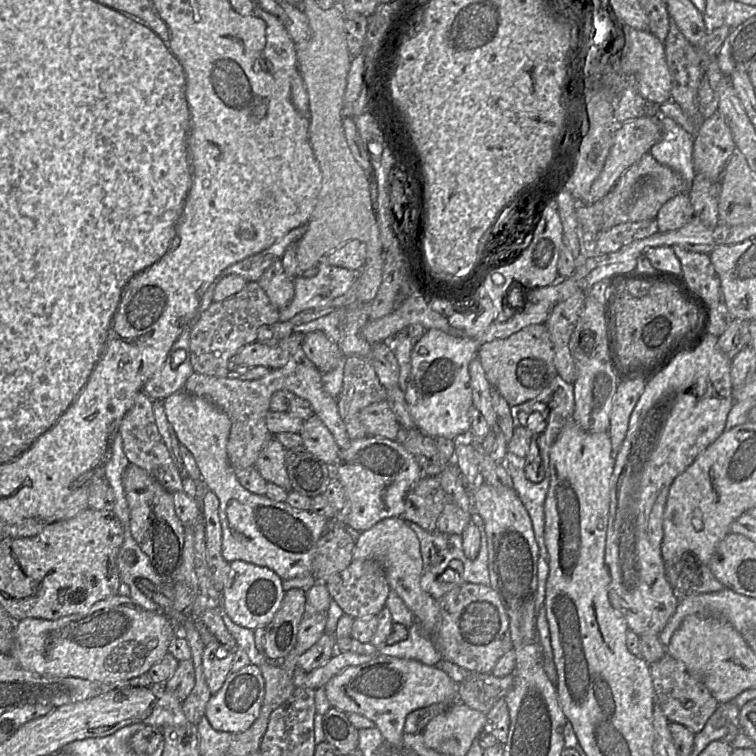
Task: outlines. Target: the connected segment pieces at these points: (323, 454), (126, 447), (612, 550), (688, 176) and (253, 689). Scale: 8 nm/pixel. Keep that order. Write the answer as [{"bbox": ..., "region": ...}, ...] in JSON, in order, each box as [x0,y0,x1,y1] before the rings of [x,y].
[{"bbox":[300,416,340,466],"region":[[[317,416],[303,422],[300,430],[302,445],[330,466],[335,466],[340,448],[329,429]]]},{"bbox":[118,390,182,493],"region":[[[142,390],[137,394],[132,407],[127,411],[119,426],[118,433],[122,436],[123,451],[131,464],[144,469],[156,479],[167,491],[174,493],[182,491],[180,472],[171,458],[170,452],[164,444],[157,429],[154,412],[154,401]]]},{"bbox":[605,333,734,636],"region":[[[708,333],[696,350],[678,354],[663,371],[646,382],[631,413],[626,436],[615,451],[605,548],[605,564],[610,575],[608,598],[613,608],[625,618],[629,629],[639,636],[658,636],[680,601],[680,595],[666,577],[661,555],[665,505],[674,480],[726,430],[727,418],[734,405],[731,380],[731,359],[719,349],[718,337]]]},{"bbox":[648,115,697,188],"region":[[[667,115],[660,116],[660,127],[661,138],[648,153],[679,174],[689,188],[697,174],[693,160],[694,136]]]},{"bbox":[205,664,265,734],"region":[[[250,664],[238,671],[231,671],[222,687],[206,705],[205,717],[213,729],[231,734],[246,731],[260,714],[265,696],[265,681],[260,667]]]}]

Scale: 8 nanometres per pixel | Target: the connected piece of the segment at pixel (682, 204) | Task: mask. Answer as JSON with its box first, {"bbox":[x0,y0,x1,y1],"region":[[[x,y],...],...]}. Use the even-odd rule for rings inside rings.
{"bbox":[656,193,694,233],"region":[[[680,193],[667,201],[658,211],[656,221],[659,233],[677,230],[686,225],[694,216],[687,193]]]}

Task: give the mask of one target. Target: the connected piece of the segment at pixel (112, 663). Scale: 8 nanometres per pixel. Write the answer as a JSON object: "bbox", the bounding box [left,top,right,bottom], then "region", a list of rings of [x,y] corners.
{"bbox":[10,594,176,682],"region":[[[116,594],[77,613],[57,618],[32,616],[15,621],[14,645],[10,653],[22,667],[44,676],[74,676],[101,682],[128,680],[147,673],[164,657],[176,635],[175,628],[162,613],[144,610],[129,595]]]}

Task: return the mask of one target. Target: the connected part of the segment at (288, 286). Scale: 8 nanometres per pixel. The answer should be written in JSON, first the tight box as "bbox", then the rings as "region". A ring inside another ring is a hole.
{"bbox":[257,259,295,310],"region":[[[281,259],[276,260],[257,282],[279,310],[291,303],[295,294],[294,278],[286,275]]]}

